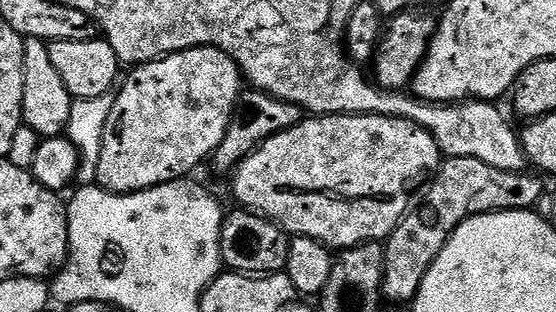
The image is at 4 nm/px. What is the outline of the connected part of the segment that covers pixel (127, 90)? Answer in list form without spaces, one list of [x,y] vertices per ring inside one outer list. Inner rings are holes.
[[[214,45],[156,57],[144,65],[134,66],[128,73],[131,74],[122,78],[115,93],[113,111],[109,111],[101,143],[101,159],[95,172],[99,188],[108,193],[136,193],[194,174],[191,172],[206,157],[208,160],[221,139],[225,139],[225,131],[231,126],[231,117],[241,96],[241,74],[237,63]]]

